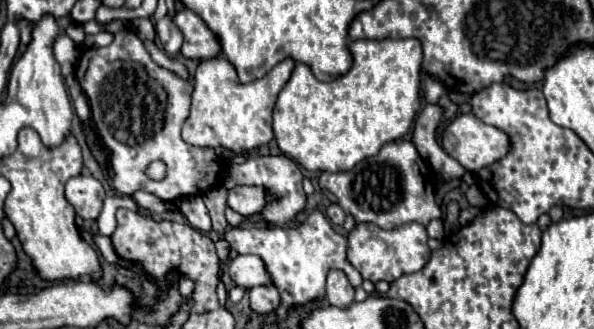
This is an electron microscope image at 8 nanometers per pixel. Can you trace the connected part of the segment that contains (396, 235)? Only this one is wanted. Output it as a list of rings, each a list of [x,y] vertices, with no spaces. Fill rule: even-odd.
[[[358,224],[348,234],[348,262],[370,282],[394,282],[404,274],[418,272],[430,260],[430,248],[426,244],[428,234],[422,224],[408,224],[394,230],[376,228],[376,224]]]

